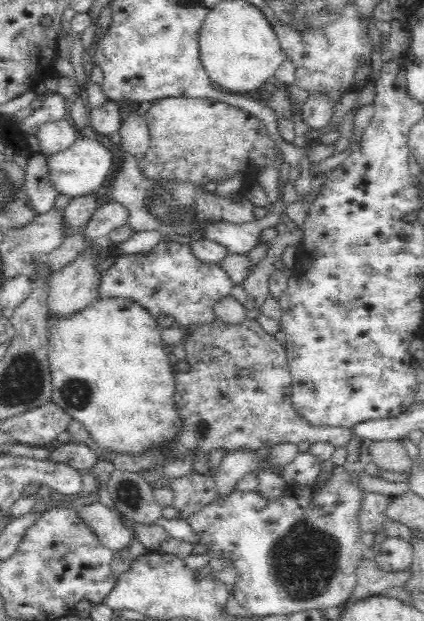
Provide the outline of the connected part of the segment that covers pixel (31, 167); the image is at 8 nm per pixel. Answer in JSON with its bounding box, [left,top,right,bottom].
[27,152,61,214]

